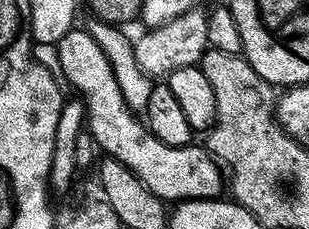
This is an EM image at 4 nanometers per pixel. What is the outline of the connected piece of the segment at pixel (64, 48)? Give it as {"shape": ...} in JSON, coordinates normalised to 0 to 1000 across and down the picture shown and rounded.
{"shape":[[[243,118],[214,140],[188,179],[181,223],[197,341],[259,406],[252,415],[278,463],[285,576],[333,672],[401,712],[498,852],[534,878],[689,873],[715,847],[715,825],[722,838],[722,751],[657,638],[647,646],[634,624],[599,642],[544,638],[489,585],[424,489],[346,245],[275,122]]]}

